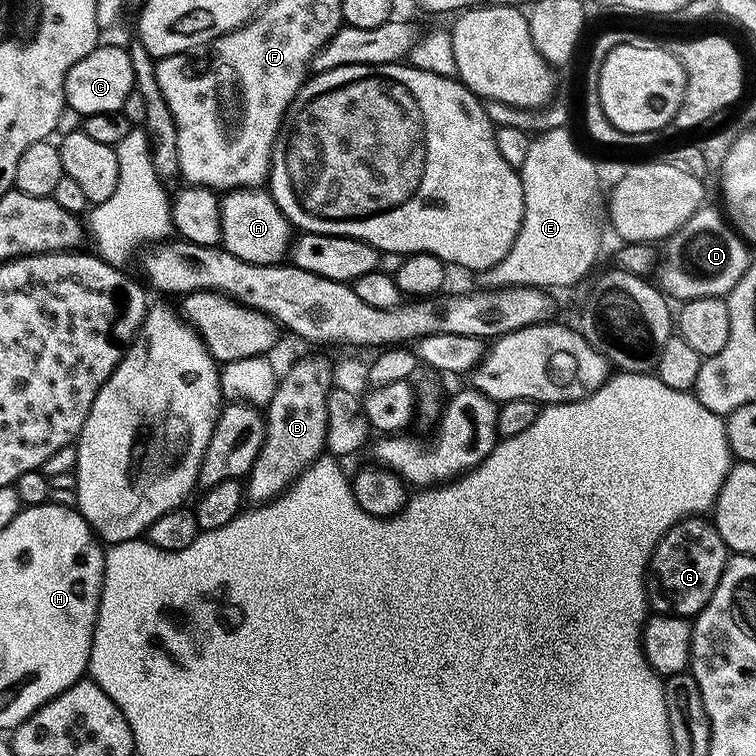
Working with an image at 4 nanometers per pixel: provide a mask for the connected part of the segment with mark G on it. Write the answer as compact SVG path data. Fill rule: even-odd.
M697 514L679 520L656 544L646 577L648 606L661 616L695 618L710 602L730 553L718 534L715 523L707 515Z

